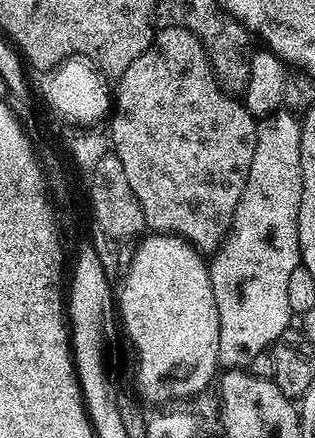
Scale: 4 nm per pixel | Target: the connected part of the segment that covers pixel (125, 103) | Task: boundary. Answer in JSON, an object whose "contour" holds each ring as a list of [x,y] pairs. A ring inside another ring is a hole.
{"contour":[[[169,25],[157,32],[154,42],[128,69],[116,83],[116,98],[112,103],[110,121],[110,139],[114,142],[113,154],[117,155],[120,165],[124,165],[124,174],[128,177],[128,185],[132,185],[132,193],[136,193],[136,201],[140,201],[140,209],[144,209],[144,221],[151,232],[159,235],[177,236],[193,245],[199,253],[214,253],[222,247],[224,240],[230,233],[234,224],[236,205],[240,205],[240,197],[244,193],[244,185],[248,181],[248,169],[252,169],[252,153],[256,153],[256,129],[258,119],[246,108],[241,98],[235,97],[231,92],[222,90],[221,83],[214,76],[212,65],[202,48],[202,42],[191,33],[187,27]]]}

